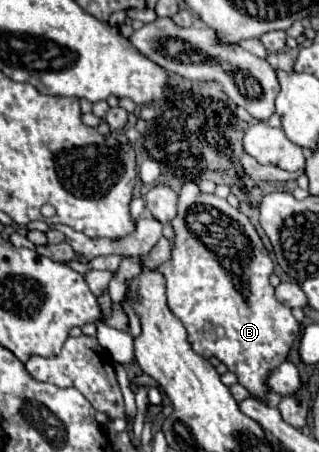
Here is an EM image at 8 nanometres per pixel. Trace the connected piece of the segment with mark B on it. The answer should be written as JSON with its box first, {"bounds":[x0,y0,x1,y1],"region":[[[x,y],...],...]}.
{"bounds":[158,182,300,404],"region":[[[186,182],[180,190],[178,214],[172,220],[172,228],[176,236],[170,260],[158,266],[158,272],[162,272],[166,278],[170,312],[174,312],[174,316],[184,324],[190,346],[194,352],[198,352],[198,356],[216,356],[228,366],[230,372],[238,376],[238,382],[254,398],[258,398],[262,404],[268,404],[266,376],[270,376],[270,372],[274,372],[274,368],[288,358],[294,342],[300,338],[300,324],[292,316],[292,310],[280,304],[274,296],[274,288],[268,282],[270,274],[274,272],[274,262],[264,248],[262,238],[242,212],[214,194],[198,192],[194,182]]]}

